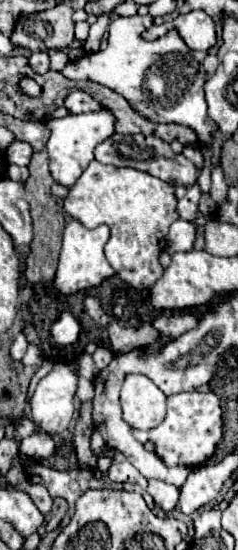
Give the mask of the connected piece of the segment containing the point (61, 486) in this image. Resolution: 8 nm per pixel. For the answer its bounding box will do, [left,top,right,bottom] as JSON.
[26,463,92,515]

